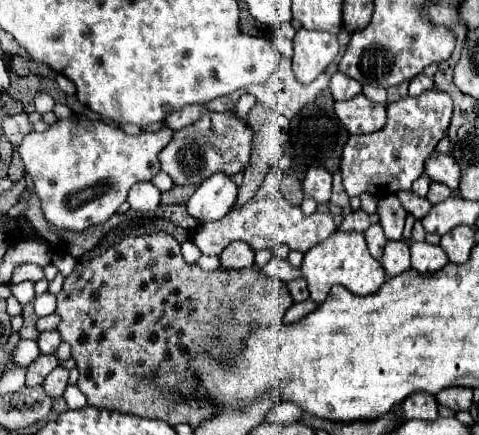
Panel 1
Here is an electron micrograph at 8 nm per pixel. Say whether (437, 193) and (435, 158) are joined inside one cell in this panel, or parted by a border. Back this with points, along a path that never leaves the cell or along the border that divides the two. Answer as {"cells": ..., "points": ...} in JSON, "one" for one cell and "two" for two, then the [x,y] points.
{"cells":"two","points":[[432,181],[445,184],[445,186],[448,186],[449,188],[451,188],[451,190],[454,190],[456,193]]}

